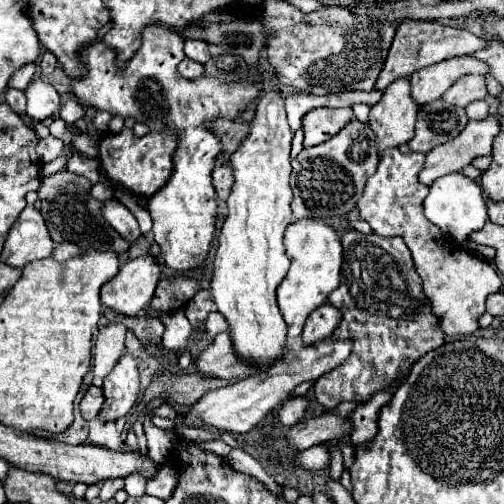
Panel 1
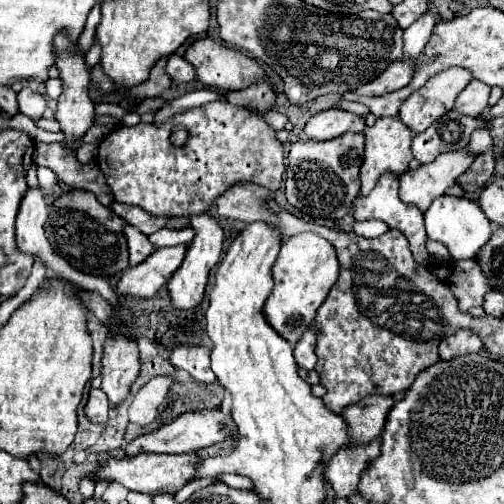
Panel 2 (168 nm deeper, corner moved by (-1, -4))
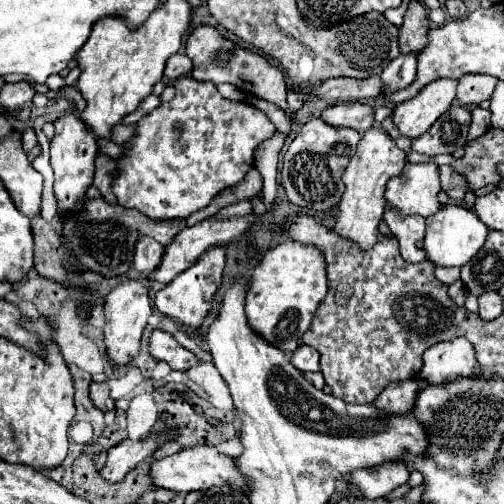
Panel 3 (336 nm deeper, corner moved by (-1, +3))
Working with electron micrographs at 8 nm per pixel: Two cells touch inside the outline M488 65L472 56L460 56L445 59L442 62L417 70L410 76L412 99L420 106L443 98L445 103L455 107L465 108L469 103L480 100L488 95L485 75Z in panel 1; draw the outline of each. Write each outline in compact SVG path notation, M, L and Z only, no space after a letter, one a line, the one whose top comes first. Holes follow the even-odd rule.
M472 56L445 59L417 70L410 76L412 99L420 106L442 98L445 91L464 75L488 74L488 65Z
M468 74L462 76L462 78L457 78L457 81L445 91L442 98L445 103L465 108L469 103L483 99L486 95L488 95L488 92L485 76Z

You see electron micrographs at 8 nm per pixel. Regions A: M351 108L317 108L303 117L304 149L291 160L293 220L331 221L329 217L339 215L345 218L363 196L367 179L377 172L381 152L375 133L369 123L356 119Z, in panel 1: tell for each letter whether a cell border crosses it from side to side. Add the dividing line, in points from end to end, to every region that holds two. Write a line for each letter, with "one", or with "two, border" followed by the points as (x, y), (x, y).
A: two, border (355, 118), (347, 122), (333, 136), (323, 142), (304, 148)

